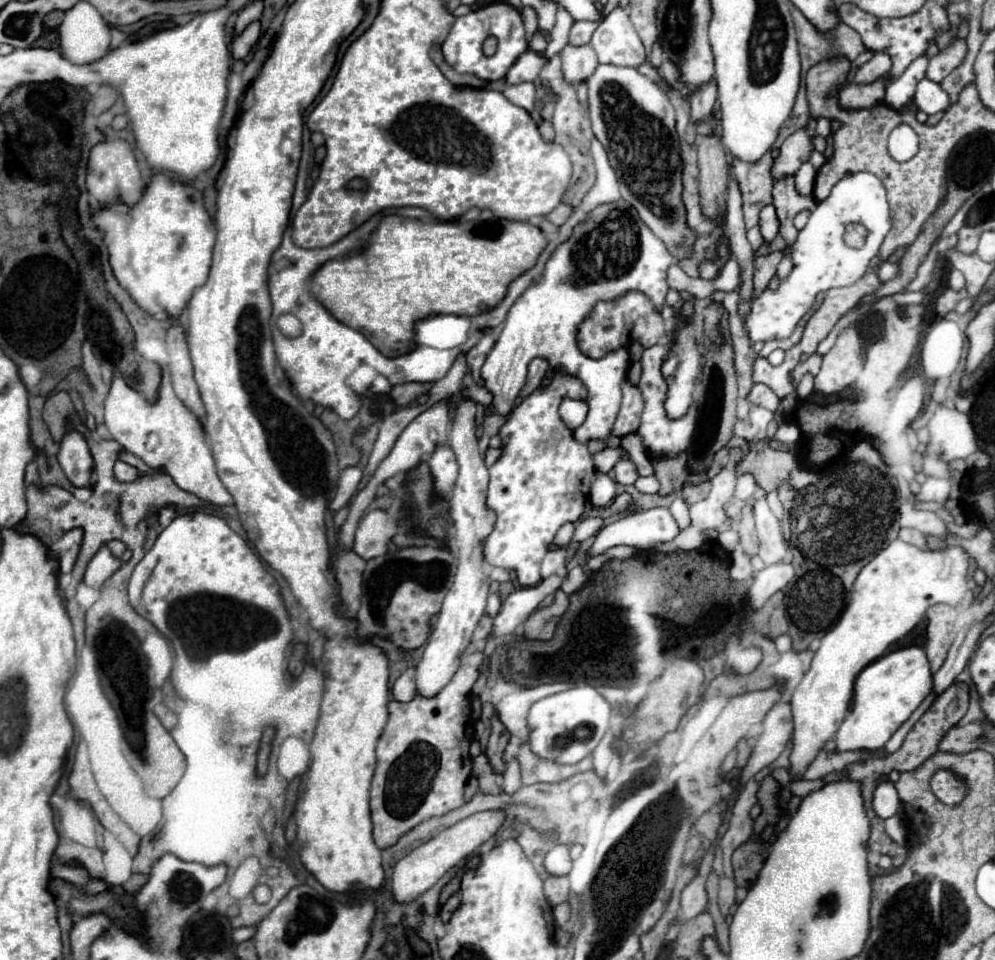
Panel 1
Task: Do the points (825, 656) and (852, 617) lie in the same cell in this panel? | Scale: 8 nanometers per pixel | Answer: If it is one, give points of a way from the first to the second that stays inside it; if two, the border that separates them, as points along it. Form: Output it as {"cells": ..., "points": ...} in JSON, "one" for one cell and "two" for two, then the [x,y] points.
{"cells":"one","points":[[847,639]]}

